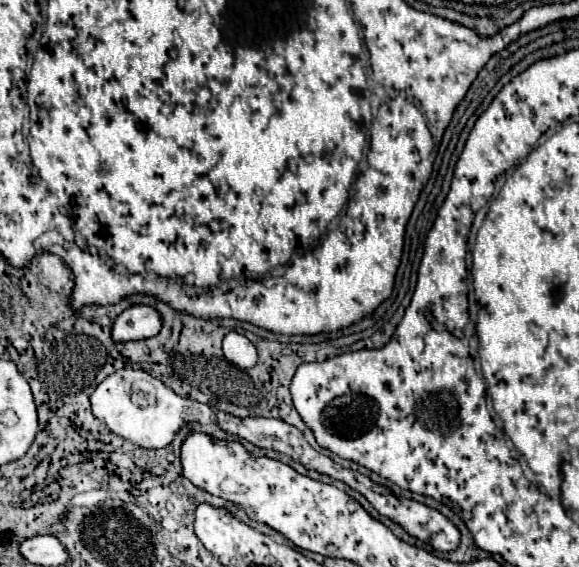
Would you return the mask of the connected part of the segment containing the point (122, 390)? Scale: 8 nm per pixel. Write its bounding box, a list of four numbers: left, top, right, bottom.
[92,368,218,448]

